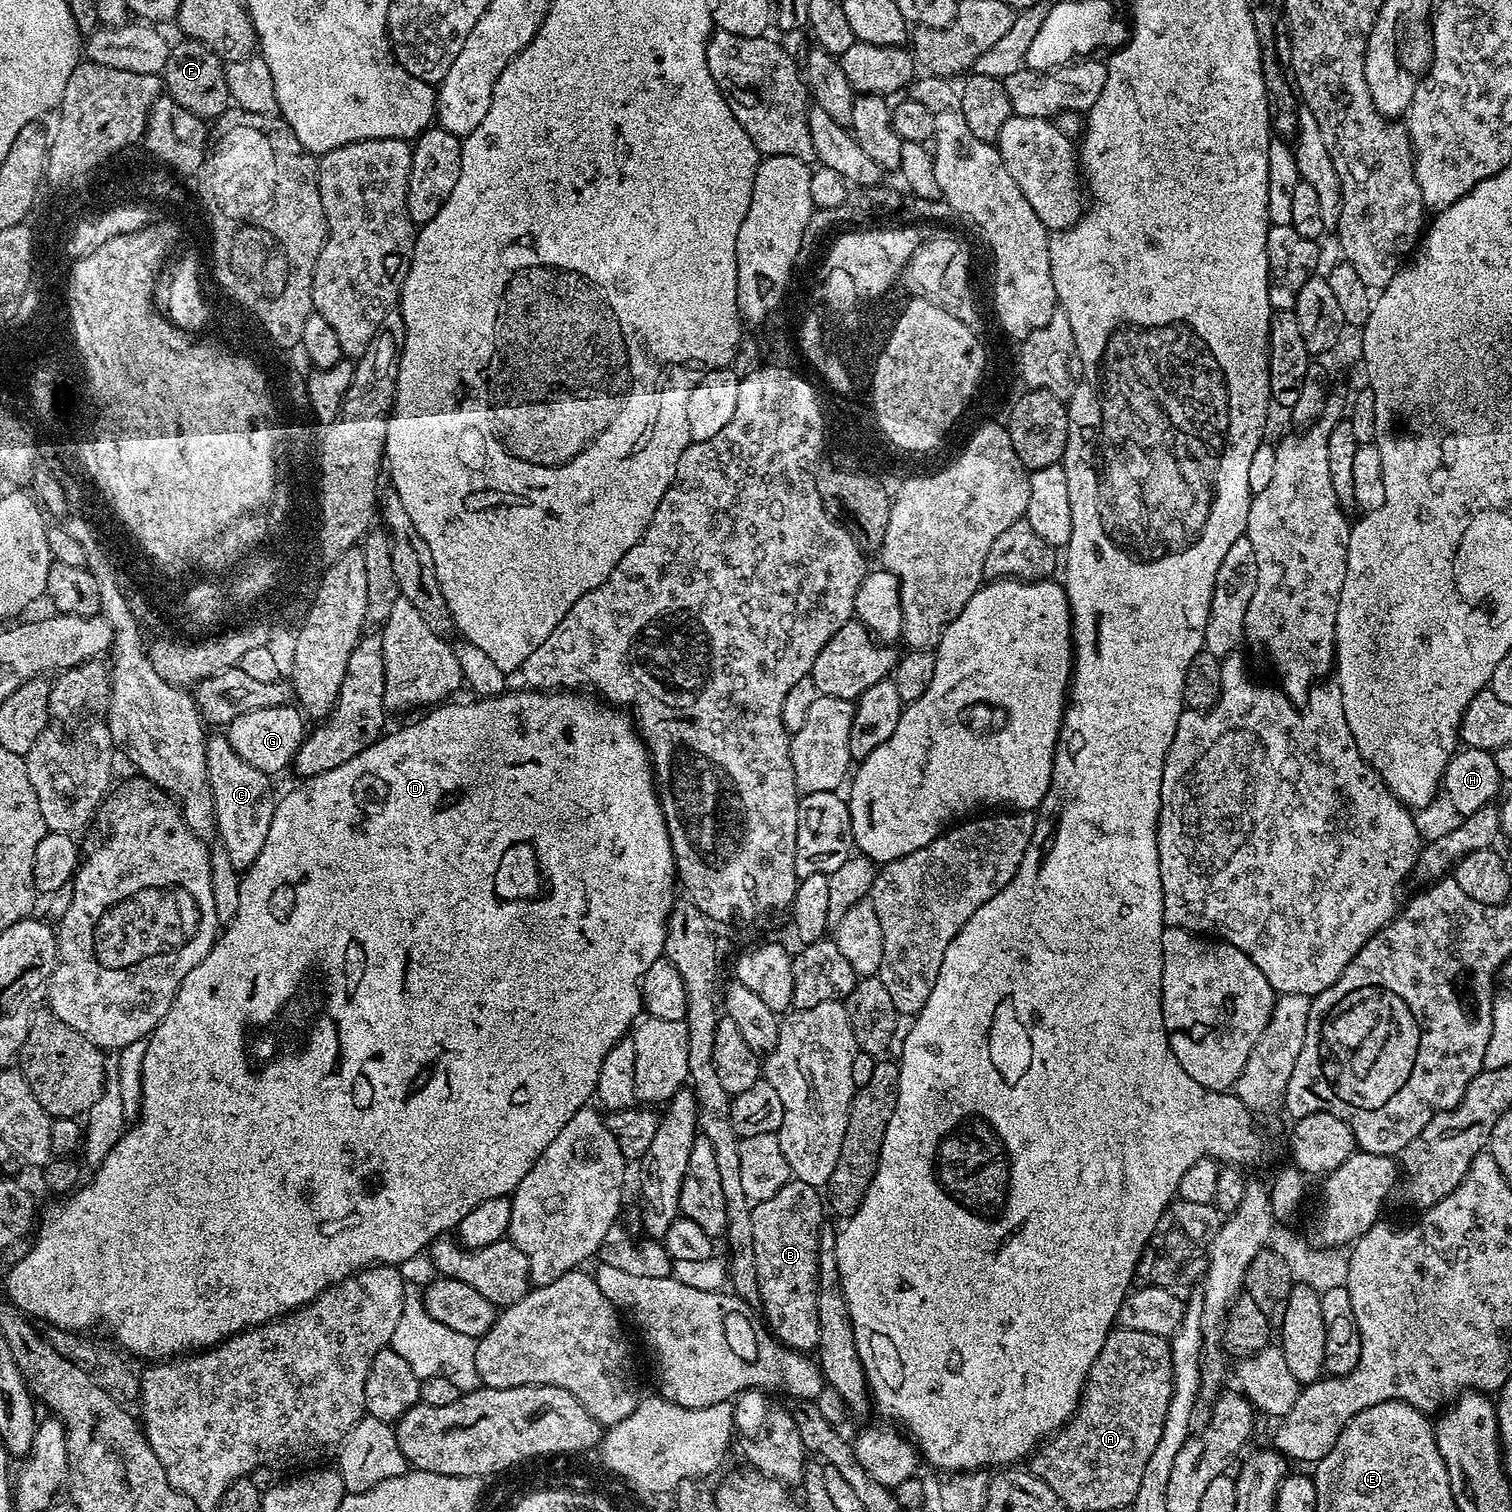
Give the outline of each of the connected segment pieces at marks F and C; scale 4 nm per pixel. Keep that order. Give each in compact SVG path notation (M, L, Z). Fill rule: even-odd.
M181 39L181 44L173 43L168 49L166 66L162 73L162 84L167 95L178 106L182 106L195 116L223 117L232 104L232 95L226 86L225 61L211 52L200 40Z
M211 735L206 742L207 776L213 794L216 834L228 850L232 866L245 872L258 854L270 832L277 797L271 775L250 766L229 744L225 735Z

